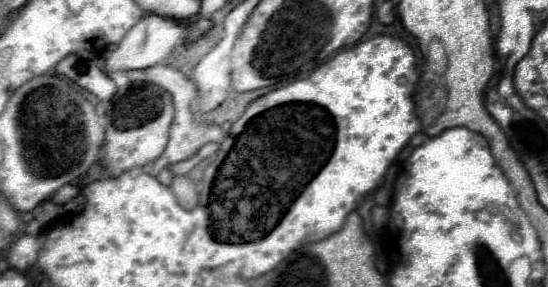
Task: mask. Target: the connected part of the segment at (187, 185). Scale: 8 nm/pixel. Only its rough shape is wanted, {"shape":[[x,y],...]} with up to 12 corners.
{"shape":[[174,177],[170,189],[184,209],[198,205],[196,185]]}

